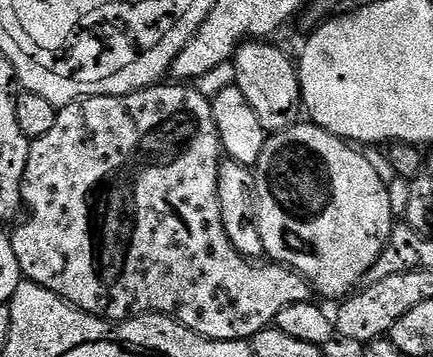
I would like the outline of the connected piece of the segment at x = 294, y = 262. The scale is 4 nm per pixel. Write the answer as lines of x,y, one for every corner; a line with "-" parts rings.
297,123
288,129
283,129
281,133
271,134
265,140
262,155
258,155
258,163
254,166
256,174
256,222
258,223
258,231
262,235
265,254
273,262
287,265
295,273
301,273
319,296
321,293
324,297
347,298
367,278
370,267
376,262
378,255
382,255
394,228
394,214
390,207
390,195
388,194
389,182
380,178
379,171
359,151
361,152
355,144
345,141
342,137
334,136
333,133
322,127
311,123

